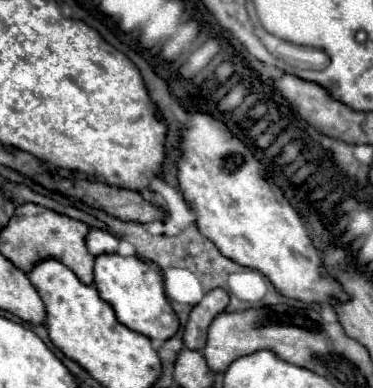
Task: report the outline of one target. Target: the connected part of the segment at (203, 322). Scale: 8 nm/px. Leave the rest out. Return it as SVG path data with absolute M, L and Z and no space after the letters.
M213 289L209 291L201 303L197 303L189 315L189 321L185 325L185 333L183 333L183 343L187 349L191 351L201 351L207 343L207 329L211 325L211 321L225 311L225 307L229 305L229 295L223 289Z

